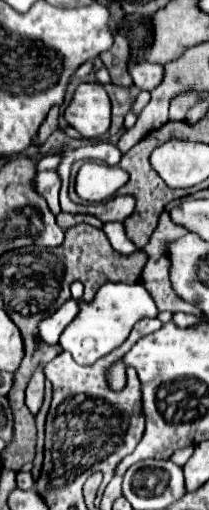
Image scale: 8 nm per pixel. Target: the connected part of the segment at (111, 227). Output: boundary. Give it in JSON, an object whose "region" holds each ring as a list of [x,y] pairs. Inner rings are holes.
{"region":[[[122,221],[104,223],[102,231],[106,233],[106,237],[110,239],[112,247],[114,247],[118,253],[134,253],[134,251],[136,251],[136,245],[126,237],[126,229],[124,229],[124,223],[122,223]]]}

